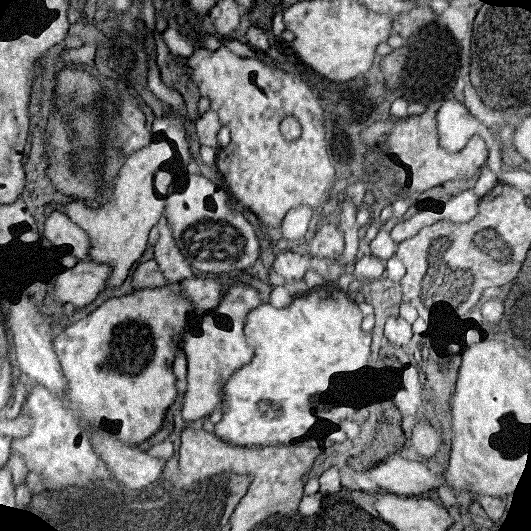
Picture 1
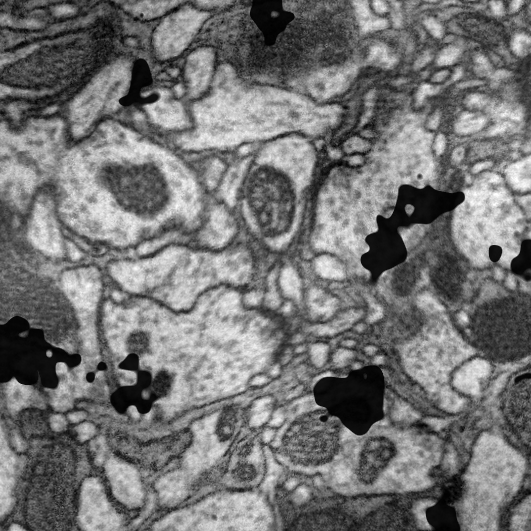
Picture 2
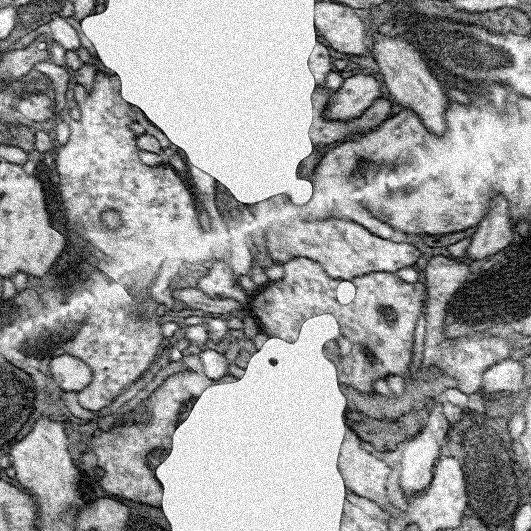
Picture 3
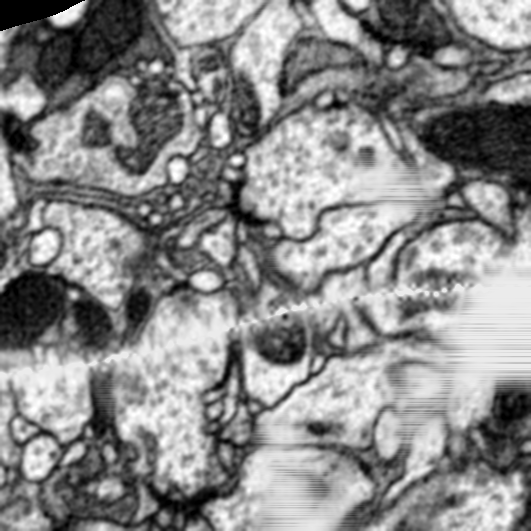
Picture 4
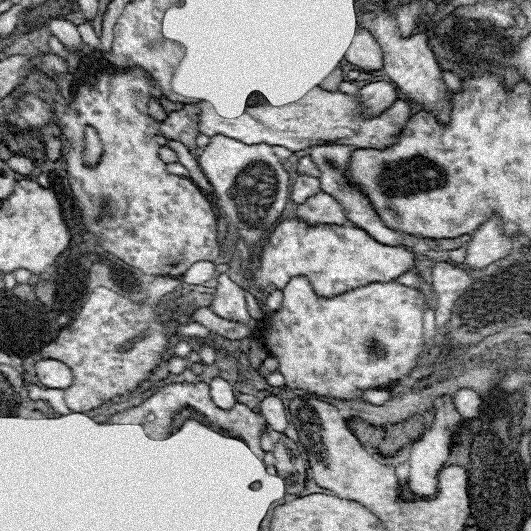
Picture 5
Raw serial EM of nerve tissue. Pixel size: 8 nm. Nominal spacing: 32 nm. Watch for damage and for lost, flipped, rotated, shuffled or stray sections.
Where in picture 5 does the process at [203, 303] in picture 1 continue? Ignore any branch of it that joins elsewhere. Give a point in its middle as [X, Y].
[322, 208]

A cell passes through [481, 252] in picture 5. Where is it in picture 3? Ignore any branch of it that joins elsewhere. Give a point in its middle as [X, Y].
[493, 237]

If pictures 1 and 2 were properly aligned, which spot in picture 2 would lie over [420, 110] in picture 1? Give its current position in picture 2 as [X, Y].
[470, 341]

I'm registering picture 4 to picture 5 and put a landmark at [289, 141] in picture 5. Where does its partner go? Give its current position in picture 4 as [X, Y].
[330, 371]

